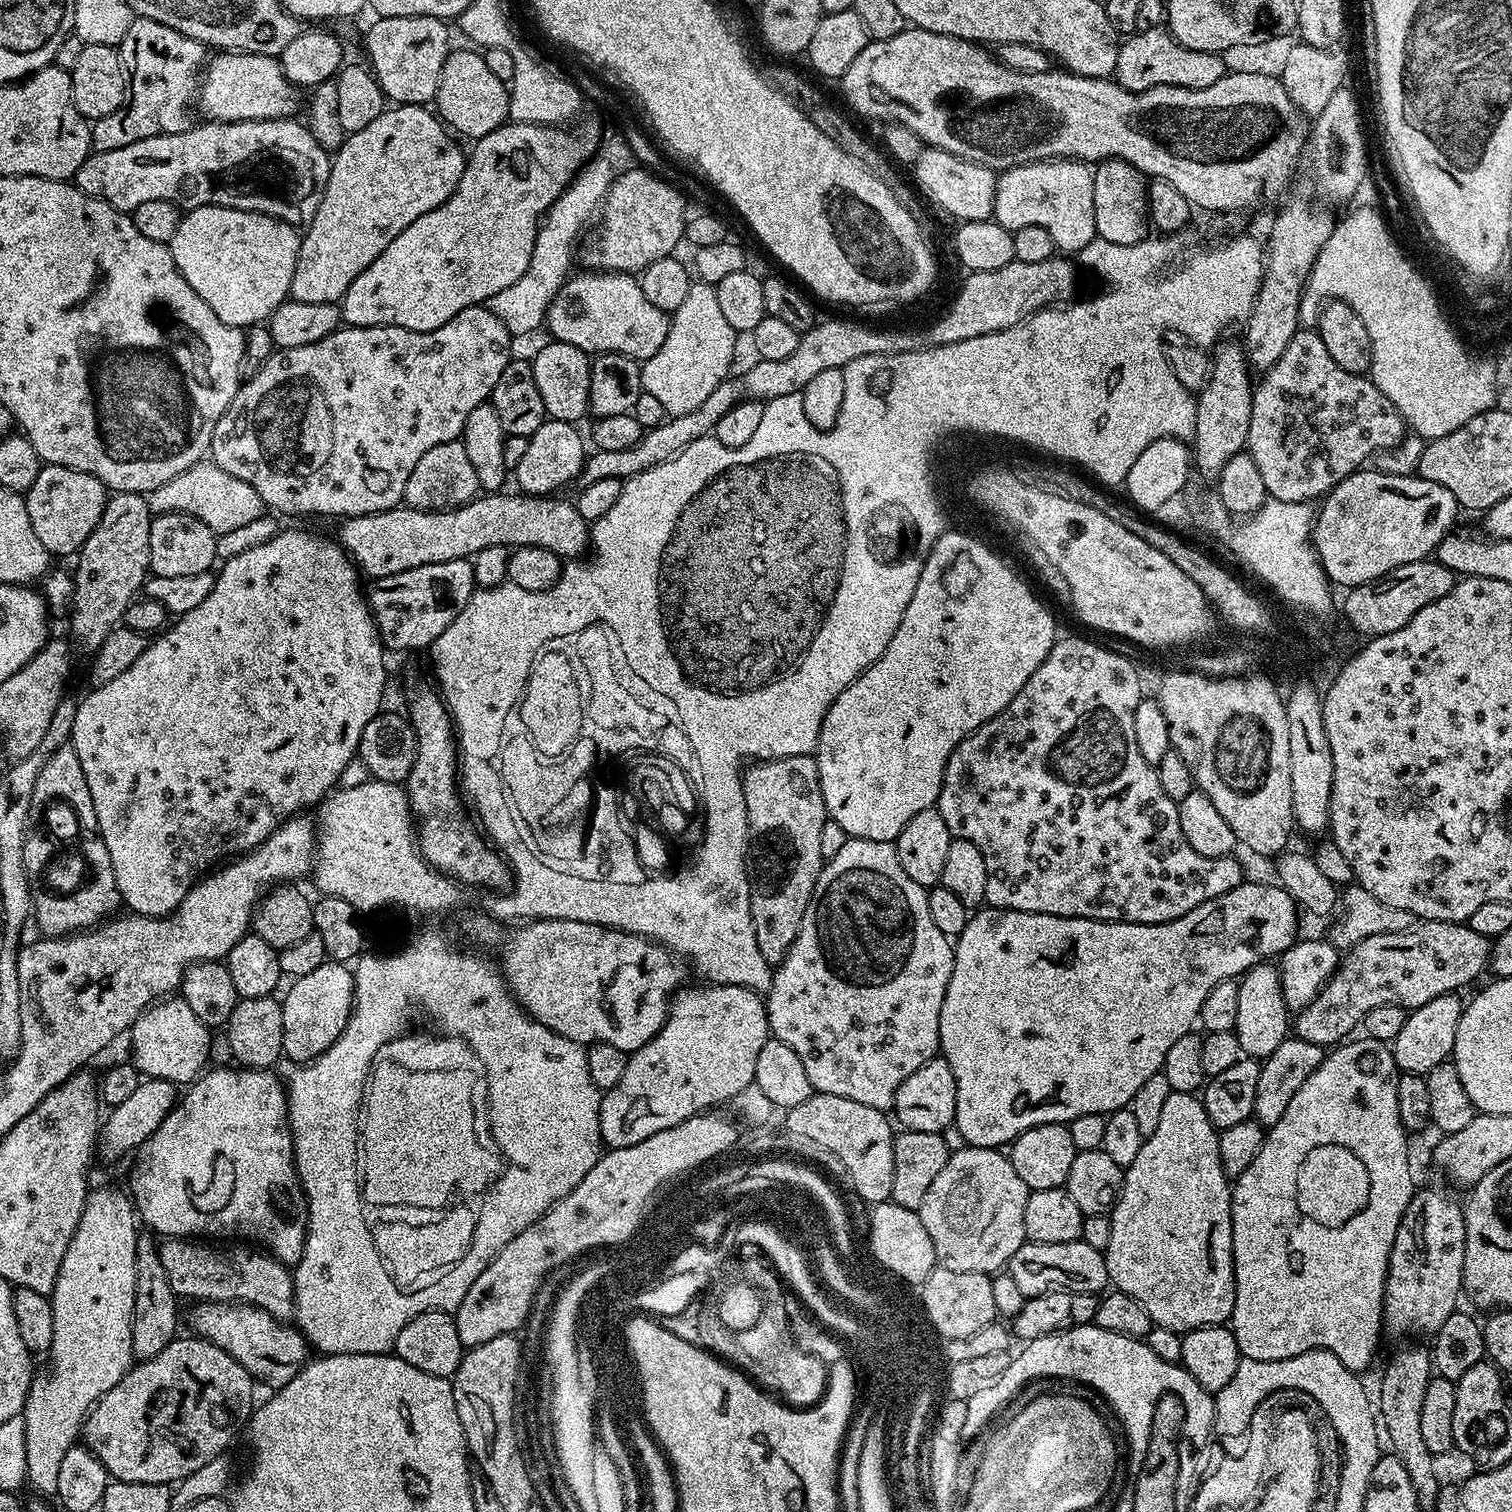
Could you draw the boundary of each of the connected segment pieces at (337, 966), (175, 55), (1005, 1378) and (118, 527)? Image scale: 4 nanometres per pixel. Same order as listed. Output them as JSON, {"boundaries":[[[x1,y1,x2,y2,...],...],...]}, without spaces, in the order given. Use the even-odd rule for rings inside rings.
{"boundaries":[[[326,962,322,966,318,966,318,970,314,970,311,974,306,974,305,976,295,977,292,989,289,990,285,996,282,996,282,1007,284,1010,284,1056,287,1059,292,1059,296,1061,292,1062,307,1062,318,1058,321,1056,329,1046,334,1043,338,1037,342,1034,342,1030,347,1026,348,1019,352,1017,352,1002,354,999,354,972,351,967,345,966,340,962]],[[136,16,133,19,132,25,128,27,127,39,136,43,136,53,132,56,136,69,133,72,131,69,130,72,130,95,122,111,106,114,106,118,97,120,91,125,92,147,98,152,118,150,118,146,130,146,130,142,142,142,142,138,154,138,161,132,178,134,185,132,190,126,188,103,191,100,193,103,198,92,198,73,206,60,205,45,170,26,162,26,162,22,154,22,145,16]],[[1095,1322,1075,1325,1067,1332,1053,1332,1051,1336,1034,1338,1021,1348,1024,1349,1012,1356,1010,1366,1006,1366,1006,1374,1002,1374,994,1386,986,1386,986,1390,981,1390,967,1400,966,1422,960,1431,961,1441,976,1440,984,1435,987,1437,993,1431,992,1419,995,1421,1003,1407,1019,1394,1021,1385,1044,1377,1060,1382,1077,1380,1080,1384,1097,1388,1108,1399,1117,1418,1124,1423,1122,1432,1125,1437,1130,1434,1152,1436,1152,1432,1148,1432,1148,1426,1154,1424,1152,1402,1164,1386,1176,1386,1176,1392,1182,1394,1188,1394,1190,1390,1203,1390,1184,1367,1158,1358,1158,1354,1154,1354,1154,1350,1150,1350,1143,1339,1102,1330]],[[118,492,107,497,104,509,102,510,102,518,98,522,98,526,94,526,94,530,90,534,90,538,86,538,86,542,79,550,76,560,76,572,74,571,74,589,72,592,72,607,70,615,72,615,72,636,71,639,76,639,75,647,77,649,85,648,88,654,96,651,102,646,102,642,106,638,106,634,110,634,112,629,117,627,124,619,124,612,132,605,133,600,137,599,138,593,144,587,144,581,149,579,150,569,148,563,150,562,150,526,152,525,152,518,154,513,148,509,147,499,138,492]]]}

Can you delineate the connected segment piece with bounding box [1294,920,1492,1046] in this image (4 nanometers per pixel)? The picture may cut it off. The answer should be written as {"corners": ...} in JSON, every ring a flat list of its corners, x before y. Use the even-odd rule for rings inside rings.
{"corners":[[1425,920,1406,932,1367,937,1343,953,1336,973,1324,983,1314,1002,1295,1013,1295,1039,1336,1046,1361,1027,1364,1015,1374,1006,1397,1004,1411,1010,1430,998,1459,993,1459,988,1486,972,1491,954,1492,940,1474,934,1467,923]]}

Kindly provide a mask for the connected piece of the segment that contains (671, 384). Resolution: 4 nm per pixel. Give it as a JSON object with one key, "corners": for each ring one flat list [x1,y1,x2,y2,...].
{"corners":[[701,280,695,281,686,294,685,301,671,315,667,338,661,349,641,365,643,391,648,396,650,394,671,417,696,410,731,373,730,366,736,350,736,340,738,334,723,317,715,287]]}

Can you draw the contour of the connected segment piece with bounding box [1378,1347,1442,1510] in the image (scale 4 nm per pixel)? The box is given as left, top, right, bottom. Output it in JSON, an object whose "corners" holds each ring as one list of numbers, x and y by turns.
{"corners":[[1427,1347,1404,1348,1394,1353,1384,1368,1384,1377,1380,1380,1380,1404,1378,1400,1378,1410,1386,1418,1394,1442,1394,1454,1402,1466,1406,1466,1406,1474,1410,1474,1410,1482,1414,1482,1416,1497,1424,1510,1435,1509,1442,1483,1441,1477,1436,1477,1437,1461,1432,1452,1426,1450,1426,1441,1422,1439,1422,1401,1432,1371,1432,1357]]}

